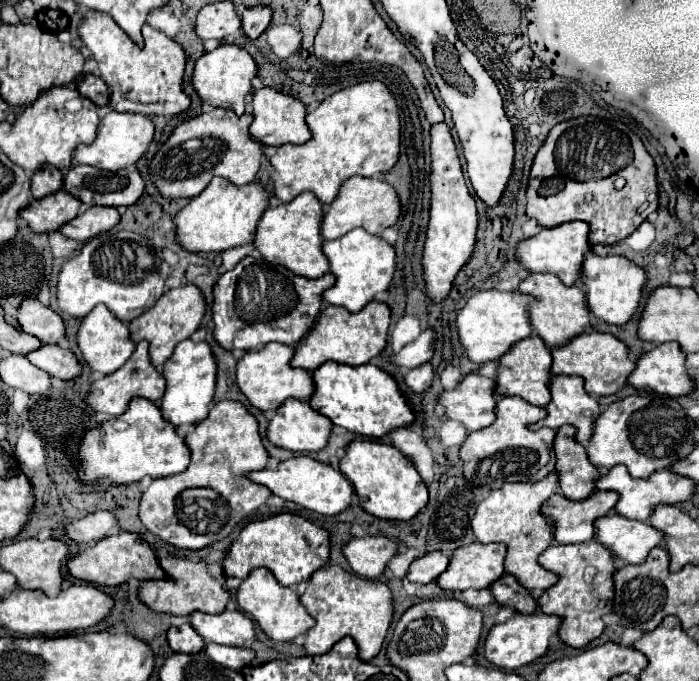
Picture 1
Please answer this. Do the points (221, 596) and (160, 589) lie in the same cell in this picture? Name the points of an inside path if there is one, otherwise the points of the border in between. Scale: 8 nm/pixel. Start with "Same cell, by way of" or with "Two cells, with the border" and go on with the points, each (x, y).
Same cell, by way of (216, 588), (193, 588)

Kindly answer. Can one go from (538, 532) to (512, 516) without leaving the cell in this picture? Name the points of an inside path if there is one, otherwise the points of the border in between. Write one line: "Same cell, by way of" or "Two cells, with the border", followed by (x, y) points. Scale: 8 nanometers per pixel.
Same cell, by way of (527, 520)

